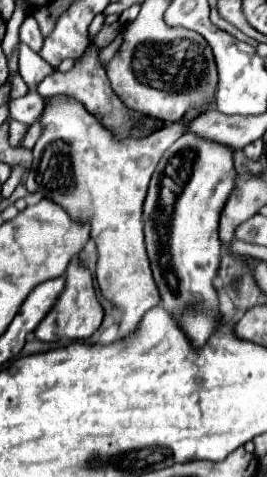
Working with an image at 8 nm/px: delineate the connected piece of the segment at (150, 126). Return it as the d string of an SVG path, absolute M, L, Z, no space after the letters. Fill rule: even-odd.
M93 45L93 53L87 51L87 55L83 53L71 71L67 73L61 73L61 71L53 71L49 77L45 77L41 83L39 83L39 93L41 97L49 97L49 95L73 95L75 99L79 99L85 109L107 129L115 135L115 139L143 139L151 133L157 131L157 127L163 125L161 119L155 119L155 117L149 117L149 115L143 115L143 113L137 113L137 111L131 111L129 107L125 107L121 103L121 99L113 93L111 89L111 83L107 79L107 69L105 65L101 63L101 57L99 57L101 49L97 45ZM137 123L137 125L135 125Z

